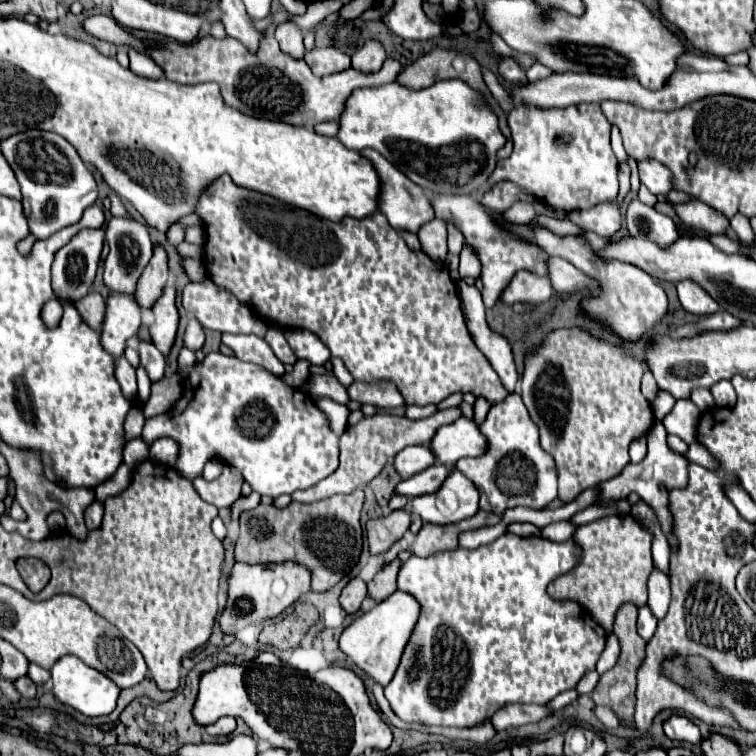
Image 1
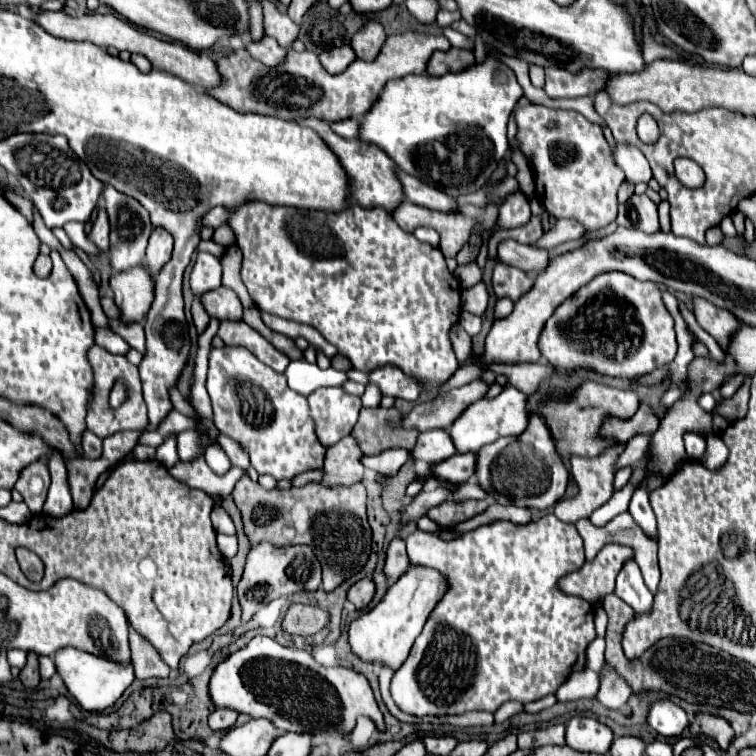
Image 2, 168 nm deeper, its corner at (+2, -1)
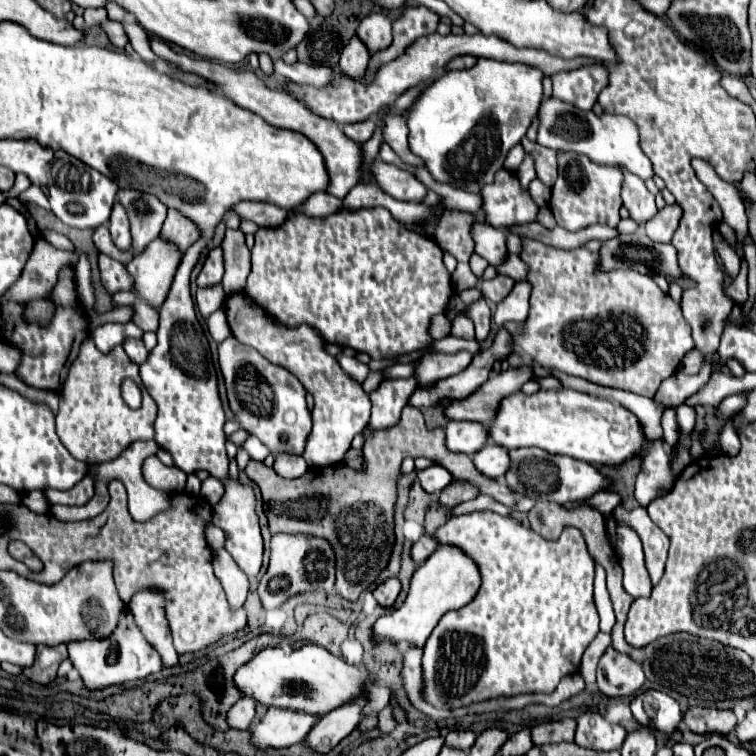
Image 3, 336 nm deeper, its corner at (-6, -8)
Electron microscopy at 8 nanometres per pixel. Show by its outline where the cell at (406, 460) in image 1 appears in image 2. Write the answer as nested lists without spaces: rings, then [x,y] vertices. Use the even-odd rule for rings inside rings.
[[[426,431],[418,435],[414,449],[410,451],[412,459],[422,459],[428,465],[436,465],[454,455],[454,445],[450,441],[448,431]]]

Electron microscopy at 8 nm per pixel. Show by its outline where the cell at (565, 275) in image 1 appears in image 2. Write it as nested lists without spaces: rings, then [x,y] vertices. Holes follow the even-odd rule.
[[[504,241],[498,245],[498,257],[502,263],[518,267],[528,275],[540,275],[546,271],[550,259],[546,249],[520,245],[516,241]]]

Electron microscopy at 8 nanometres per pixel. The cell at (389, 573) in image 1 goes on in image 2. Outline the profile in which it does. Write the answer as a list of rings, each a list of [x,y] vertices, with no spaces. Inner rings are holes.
[[[392,539],[386,551],[386,563],[384,563],[384,575],[388,583],[398,581],[406,569],[410,567],[408,555],[406,555],[406,543],[402,539]]]

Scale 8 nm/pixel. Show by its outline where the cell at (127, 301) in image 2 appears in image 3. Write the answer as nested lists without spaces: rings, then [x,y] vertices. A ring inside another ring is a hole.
[[[156,236],[142,252],[134,256],[132,262],[126,264],[128,272],[134,276],[134,290],[146,302],[160,306],[162,300],[166,300],[180,260],[182,250],[174,242]]]

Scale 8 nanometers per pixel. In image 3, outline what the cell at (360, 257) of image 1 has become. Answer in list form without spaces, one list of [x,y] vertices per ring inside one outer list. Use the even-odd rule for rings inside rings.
[[[344,208],[344,210],[338,210],[330,216],[326,216],[326,218],[310,218],[310,216],[304,216],[296,210],[290,210],[290,216],[282,226],[260,228],[256,232],[256,244],[252,248],[252,272],[248,276],[244,292],[248,292],[248,296],[252,300],[256,300],[256,304],[266,308],[280,322],[290,324],[290,326],[298,326],[298,324],[306,322],[306,324],[314,326],[328,342],[336,342],[336,344],[342,344],[346,348],[356,348],[360,352],[370,354],[374,360],[378,360],[384,356],[394,358],[402,352],[412,352],[412,350],[418,350],[420,346],[426,346],[430,342],[428,322],[434,314],[446,312],[446,306],[450,302],[450,296],[454,294],[454,288],[450,284],[450,274],[446,272],[446,268],[442,264],[442,250],[438,248],[438,244],[432,238],[420,236],[418,232],[402,226],[400,222],[396,222],[390,216],[390,212],[386,212],[386,208],[362,208],[362,210],[346,210]]]

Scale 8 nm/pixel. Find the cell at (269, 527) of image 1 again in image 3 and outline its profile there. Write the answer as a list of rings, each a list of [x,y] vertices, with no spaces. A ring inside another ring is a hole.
[[[406,406],[402,420],[394,428],[372,432],[366,438],[362,470],[352,470],[346,462],[338,462],[332,466],[308,468],[304,476],[288,480],[278,476],[272,466],[250,460],[246,474],[260,486],[272,534],[310,532],[312,536],[326,536],[336,552],[338,592],[348,600],[358,600],[390,562],[396,542],[396,478],[400,478],[402,460],[406,456],[416,456],[418,448],[440,448],[440,432],[444,430],[436,428],[434,432],[428,432],[422,412],[414,406]]]

